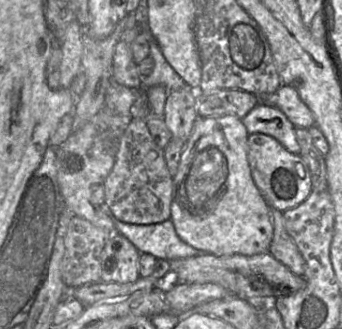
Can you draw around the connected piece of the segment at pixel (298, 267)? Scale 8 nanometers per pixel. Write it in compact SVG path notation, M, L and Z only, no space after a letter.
M271 208L273 237L268 252L293 274L303 277L305 261L284 227L282 213Z

